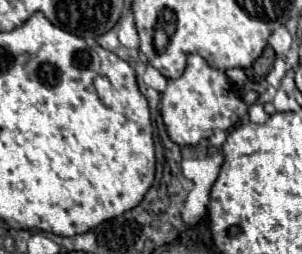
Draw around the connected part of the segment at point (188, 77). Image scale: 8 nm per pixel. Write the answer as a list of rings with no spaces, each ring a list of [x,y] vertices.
[[[189,55],[187,69],[179,79],[171,79],[163,91],[163,123],[173,143],[177,145],[197,145],[201,139],[211,137],[215,131],[229,131],[241,115],[245,115],[247,105],[239,99],[235,87],[227,79],[225,71],[213,69],[199,55]]]

